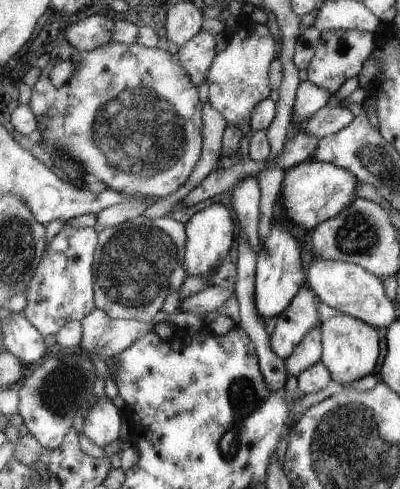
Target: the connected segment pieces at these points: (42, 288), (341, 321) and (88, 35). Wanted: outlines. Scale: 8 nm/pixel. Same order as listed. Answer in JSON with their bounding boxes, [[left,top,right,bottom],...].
[[22,226,96,337],[320,314,377,386],[63,14,113,51]]

